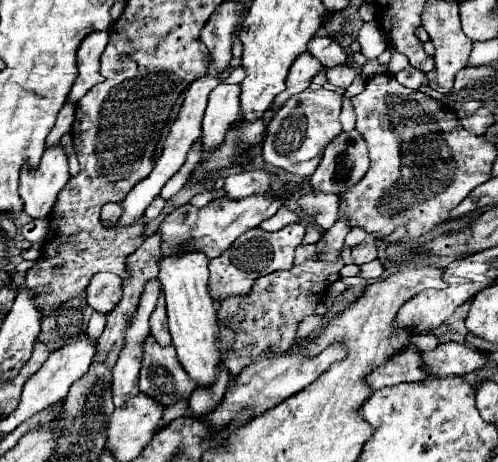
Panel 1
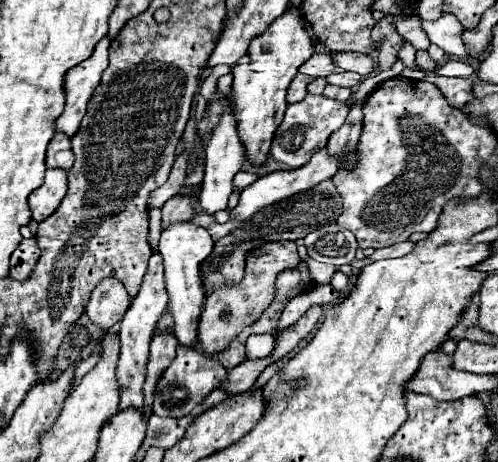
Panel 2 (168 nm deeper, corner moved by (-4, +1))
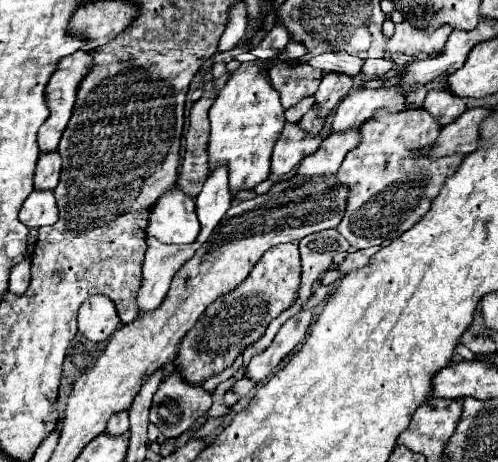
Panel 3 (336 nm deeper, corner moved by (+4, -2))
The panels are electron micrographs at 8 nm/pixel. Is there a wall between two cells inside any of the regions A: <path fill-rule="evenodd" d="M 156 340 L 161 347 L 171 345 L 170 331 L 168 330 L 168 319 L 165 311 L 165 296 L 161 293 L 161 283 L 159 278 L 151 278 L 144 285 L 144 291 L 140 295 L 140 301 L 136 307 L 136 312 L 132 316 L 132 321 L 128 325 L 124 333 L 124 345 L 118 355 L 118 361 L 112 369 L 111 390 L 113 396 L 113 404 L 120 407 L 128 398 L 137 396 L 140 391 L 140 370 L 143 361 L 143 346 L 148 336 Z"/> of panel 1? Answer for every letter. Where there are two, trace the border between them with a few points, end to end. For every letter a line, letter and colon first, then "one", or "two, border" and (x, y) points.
A: two, border (161, 293), (148, 318), (149, 334)

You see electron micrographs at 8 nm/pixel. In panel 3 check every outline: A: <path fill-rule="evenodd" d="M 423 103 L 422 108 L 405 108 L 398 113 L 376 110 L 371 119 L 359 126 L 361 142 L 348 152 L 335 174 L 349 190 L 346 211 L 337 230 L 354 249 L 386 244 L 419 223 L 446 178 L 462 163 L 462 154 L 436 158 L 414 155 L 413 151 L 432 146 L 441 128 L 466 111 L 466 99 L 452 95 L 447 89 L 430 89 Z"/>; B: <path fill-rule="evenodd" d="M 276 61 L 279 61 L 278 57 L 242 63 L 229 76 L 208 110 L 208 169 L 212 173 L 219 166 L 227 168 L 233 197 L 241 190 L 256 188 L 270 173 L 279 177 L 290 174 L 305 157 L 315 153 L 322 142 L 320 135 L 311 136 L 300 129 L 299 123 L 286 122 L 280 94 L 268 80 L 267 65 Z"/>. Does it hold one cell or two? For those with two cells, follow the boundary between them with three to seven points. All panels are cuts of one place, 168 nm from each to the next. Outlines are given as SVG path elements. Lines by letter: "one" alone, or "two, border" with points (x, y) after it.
A: two, border (423, 107), (432, 117), (441, 127)
B: two, border (286, 122), (279, 131), (271, 150), (269, 167), (271, 172)

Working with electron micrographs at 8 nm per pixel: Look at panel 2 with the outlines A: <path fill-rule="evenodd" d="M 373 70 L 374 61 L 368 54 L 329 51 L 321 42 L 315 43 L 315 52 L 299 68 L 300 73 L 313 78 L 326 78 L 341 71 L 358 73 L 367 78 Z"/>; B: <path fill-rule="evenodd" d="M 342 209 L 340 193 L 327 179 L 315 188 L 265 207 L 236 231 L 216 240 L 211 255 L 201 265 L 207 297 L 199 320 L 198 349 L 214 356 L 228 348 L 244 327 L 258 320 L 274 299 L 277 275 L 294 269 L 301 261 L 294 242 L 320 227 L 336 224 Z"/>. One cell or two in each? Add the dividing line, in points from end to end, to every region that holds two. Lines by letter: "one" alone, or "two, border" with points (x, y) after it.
A: two, border (315, 52), (326, 52), (331, 60), (342, 70)
B: two, border (294, 241), (260, 242), (244, 256), (243, 275), (239, 281), (218, 285), (207, 294)

